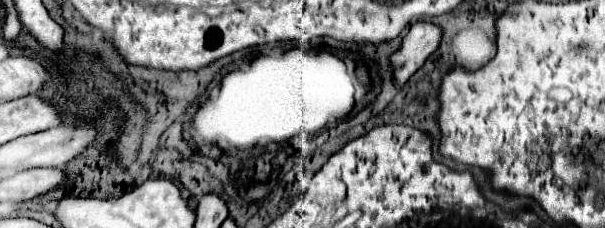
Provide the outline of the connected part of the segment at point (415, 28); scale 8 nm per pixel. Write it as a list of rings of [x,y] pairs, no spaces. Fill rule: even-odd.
[[[416,21],[412,23],[408,35],[402,41],[402,47],[392,55],[394,77],[402,87],[422,65],[424,61],[440,47],[442,29],[434,23]]]

